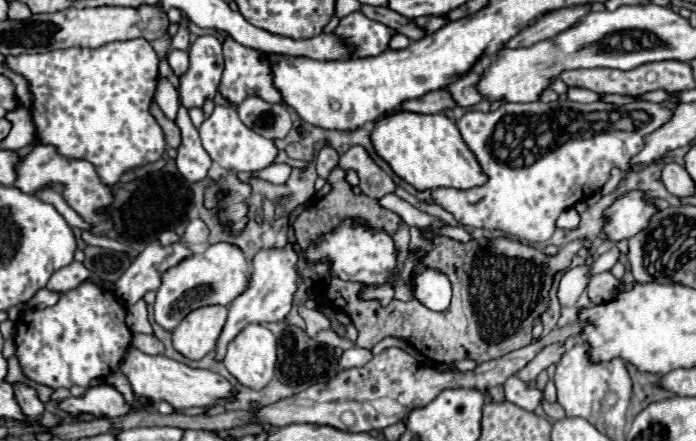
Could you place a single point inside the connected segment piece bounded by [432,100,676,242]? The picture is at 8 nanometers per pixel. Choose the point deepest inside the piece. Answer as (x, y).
(540, 159)

